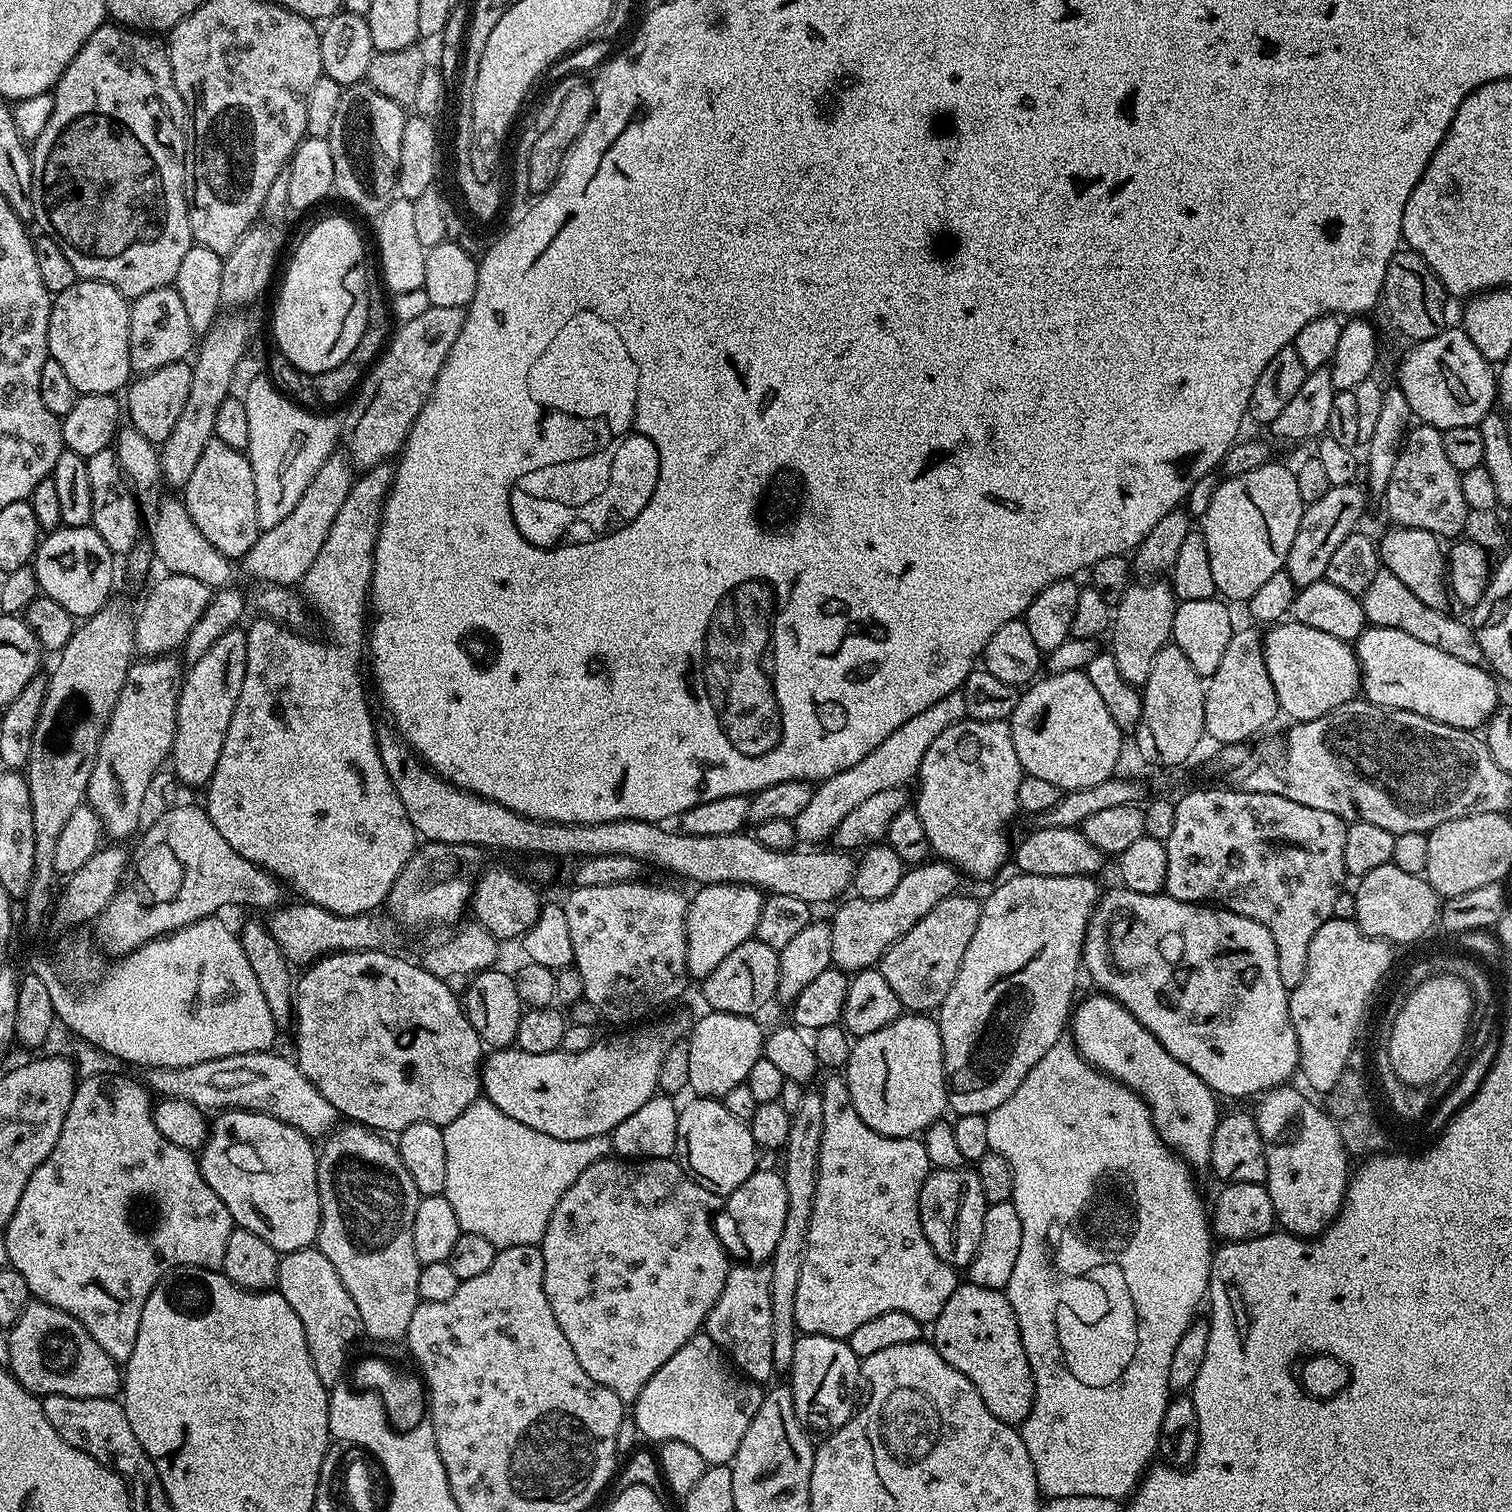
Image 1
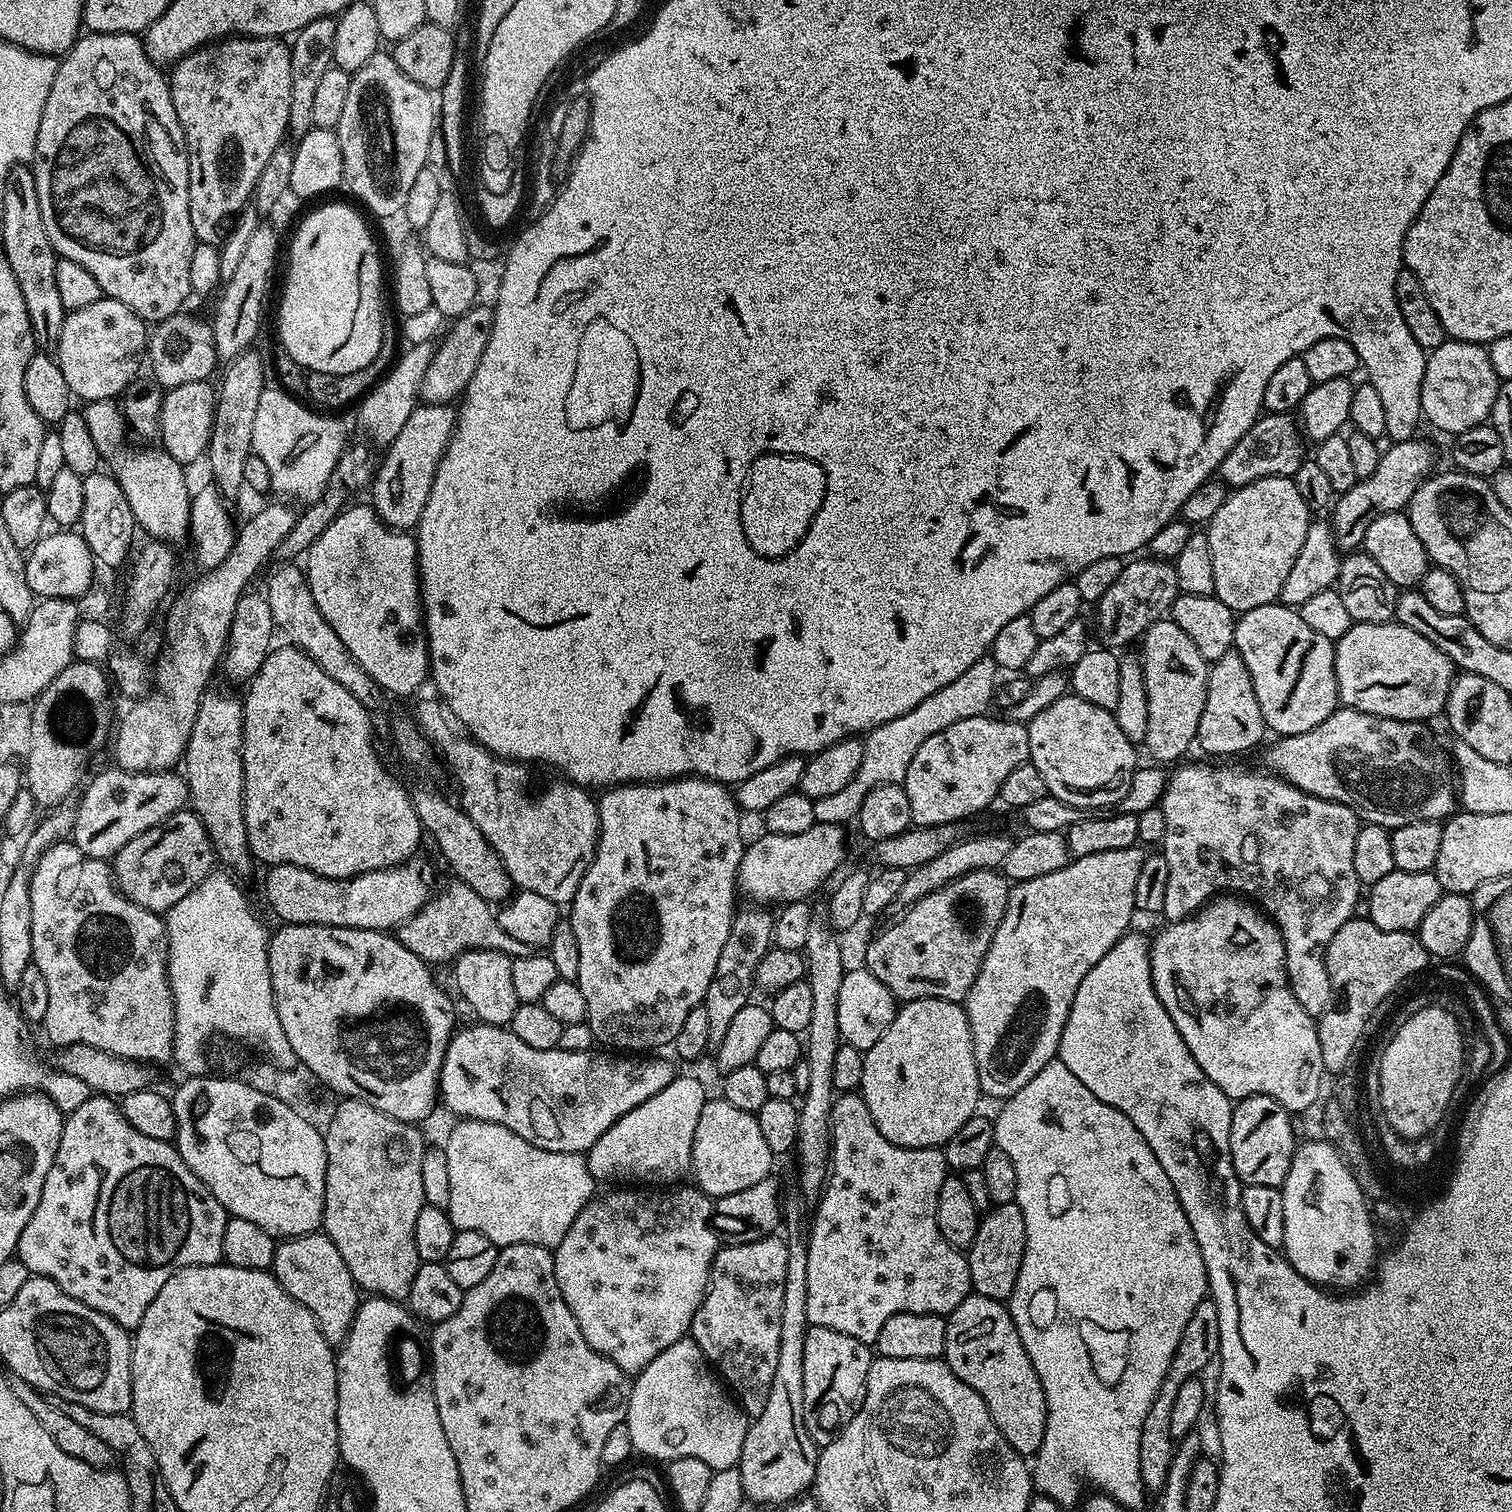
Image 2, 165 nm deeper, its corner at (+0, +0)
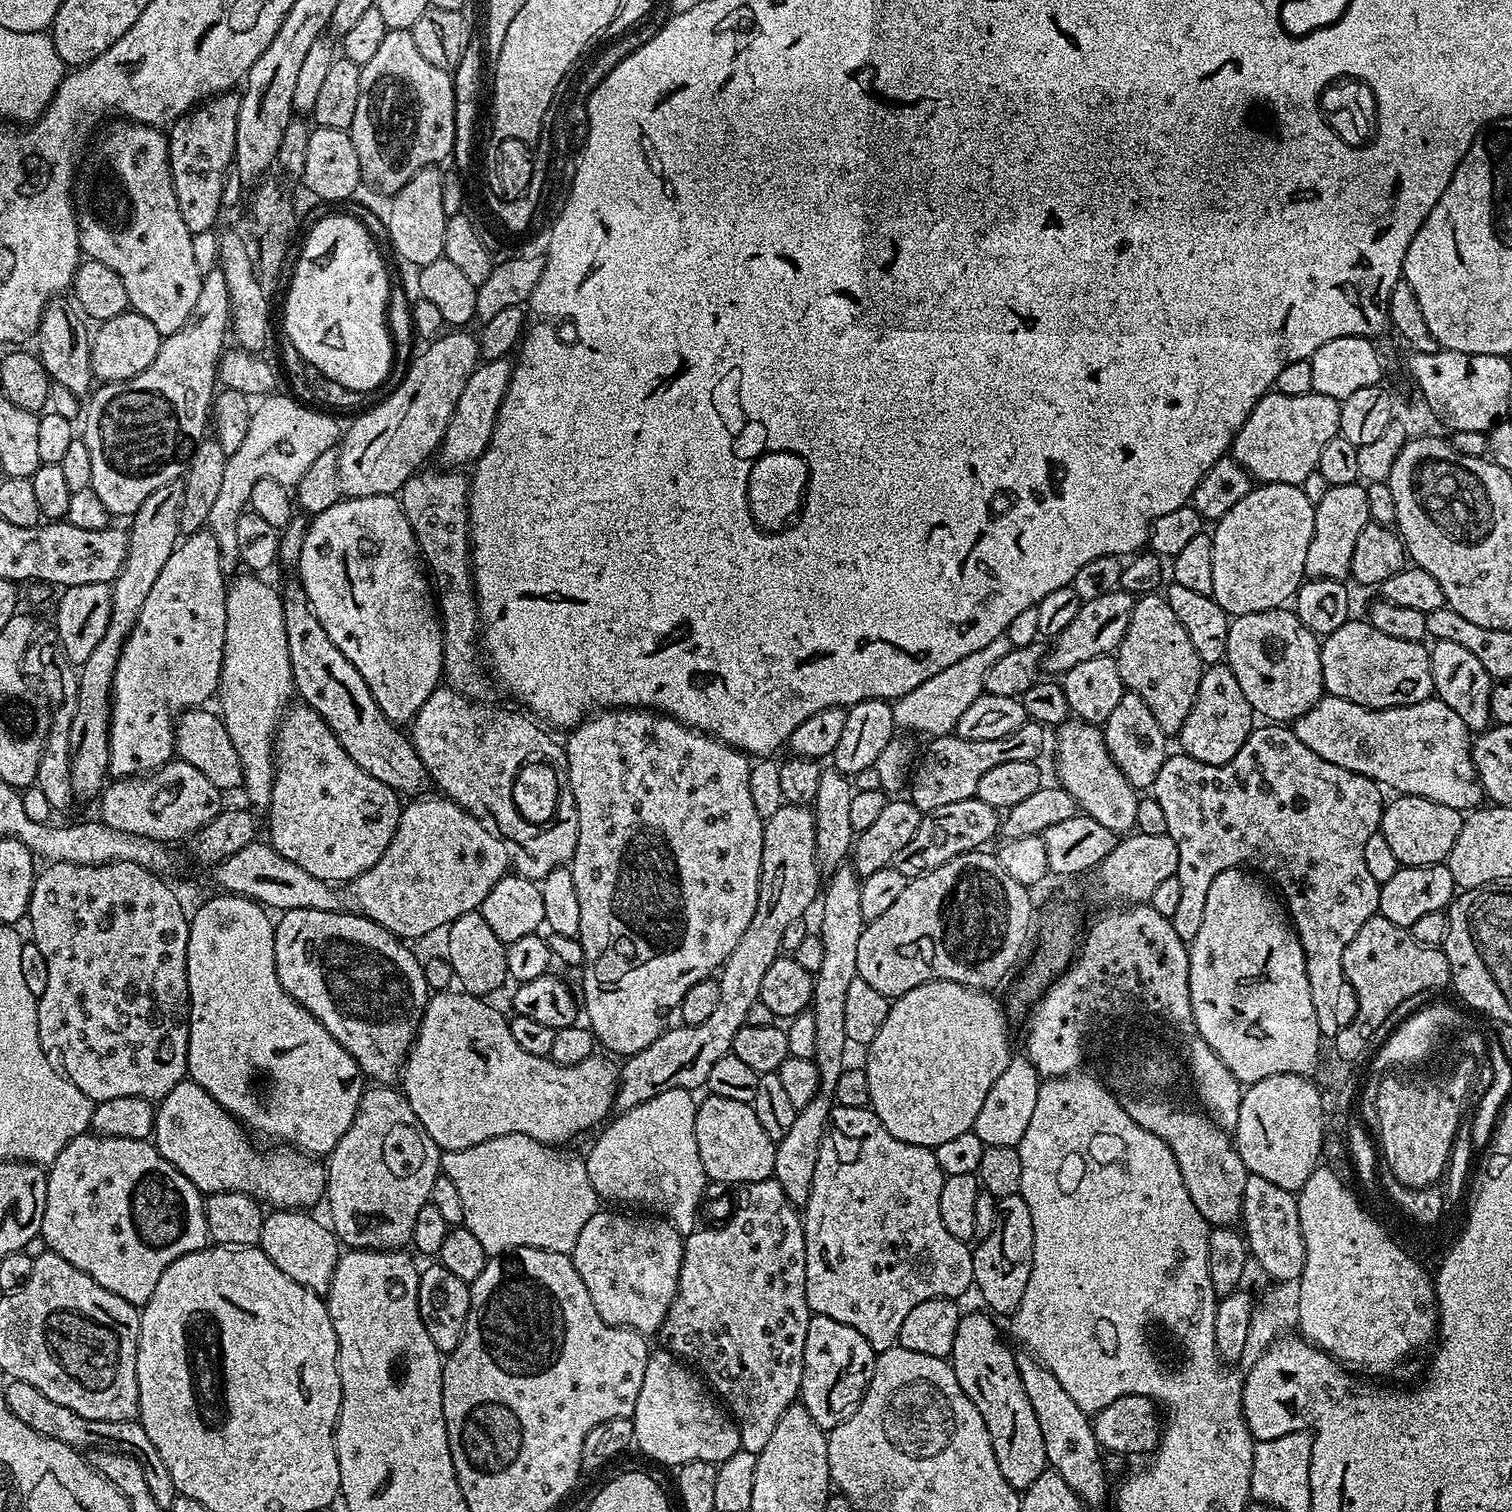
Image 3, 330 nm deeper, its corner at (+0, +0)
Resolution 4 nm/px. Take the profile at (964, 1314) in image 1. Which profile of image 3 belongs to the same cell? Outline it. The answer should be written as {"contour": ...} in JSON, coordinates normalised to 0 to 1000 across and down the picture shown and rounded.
{"contour":[[[638,867],[636,870],[634,882],[631,882],[628,901],[636,919],[642,925],[644,930],[647,930],[652,940],[652,946],[655,946],[657,964],[660,964],[660,972],[663,972],[663,978],[665,978],[669,984],[677,985],[681,984],[684,978],[687,978],[687,975],[689,975],[694,970],[692,954],[689,954],[689,946],[687,944],[684,930],[681,930],[681,925],[679,925],[679,917],[676,917],[676,911],[672,903],[673,895],[667,892],[666,888],[661,884],[661,877],[655,873],[657,871],[653,867],[651,868]]]}

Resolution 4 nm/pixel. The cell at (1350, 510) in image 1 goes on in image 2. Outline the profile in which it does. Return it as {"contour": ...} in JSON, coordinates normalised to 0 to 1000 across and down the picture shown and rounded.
{"contour":[[[940,290],[924,291],[919,293],[913,298],[913,305],[909,313],[903,317],[897,317],[893,324],[886,326],[885,330],[880,334],[880,346],[884,356],[884,361],[887,366],[891,366],[899,363],[903,356],[903,351],[909,343],[914,343],[914,340],[929,339],[934,328],[941,317],[944,317],[947,310],[947,299],[944,294]]]}

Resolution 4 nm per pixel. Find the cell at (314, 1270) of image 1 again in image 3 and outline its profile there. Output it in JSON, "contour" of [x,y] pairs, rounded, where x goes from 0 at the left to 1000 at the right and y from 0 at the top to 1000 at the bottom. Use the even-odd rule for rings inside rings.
{"contour":[[[183,799],[178,801],[173,808],[173,816],[171,825],[175,828],[192,847],[204,850],[208,854],[216,855],[220,847],[220,841],[226,827],[224,818],[216,809],[208,807],[206,801],[197,799]],[[223,823],[223,823],[222,823]]]}

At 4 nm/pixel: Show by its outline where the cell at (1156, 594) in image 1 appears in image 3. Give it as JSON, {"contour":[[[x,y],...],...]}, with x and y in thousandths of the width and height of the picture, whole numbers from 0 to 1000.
{"contour":[[[744,457],[739,467],[737,467],[734,475],[730,477],[729,483],[733,497],[737,501],[739,509],[742,509],[743,514],[749,518],[749,521],[752,522],[761,522],[762,518],[766,515],[766,509],[769,509],[774,499],[774,489],[766,480],[766,475],[761,472],[761,467],[755,464],[752,458]]]}

